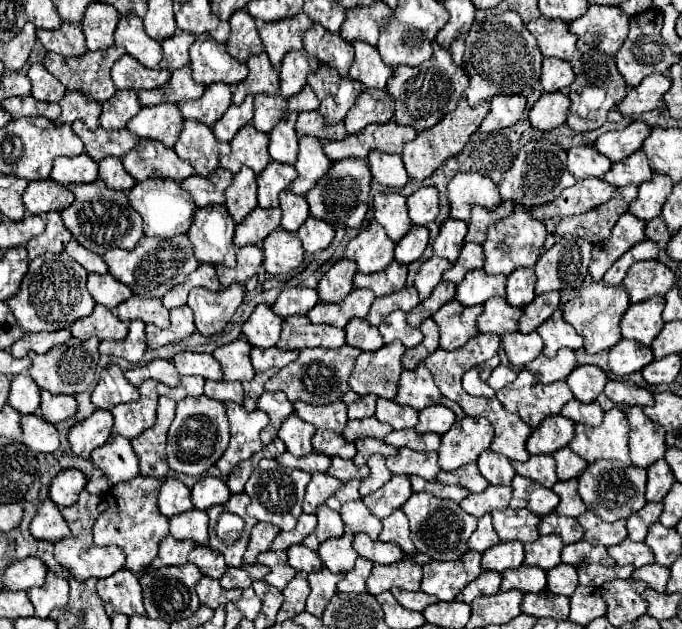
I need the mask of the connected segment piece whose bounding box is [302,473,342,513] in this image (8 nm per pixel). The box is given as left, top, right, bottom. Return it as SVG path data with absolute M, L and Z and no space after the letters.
M314 473L312 481L306 487L306 497L302 503L302 511L304 513L314 513L318 505L322 505L330 495L334 495L334 491L338 491L342 485L340 479L330 477L326 473Z

